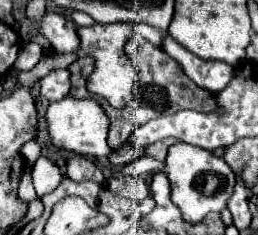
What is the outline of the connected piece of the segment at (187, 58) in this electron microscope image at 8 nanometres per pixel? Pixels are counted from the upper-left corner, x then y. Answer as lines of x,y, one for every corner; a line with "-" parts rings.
167,32
163,38
163,50
183,68
183,72
201,88
211,90
211,92
221,92
227,82
231,80
233,66
227,66
225,62
203,62
201,58
195,58
189,50
179,46

